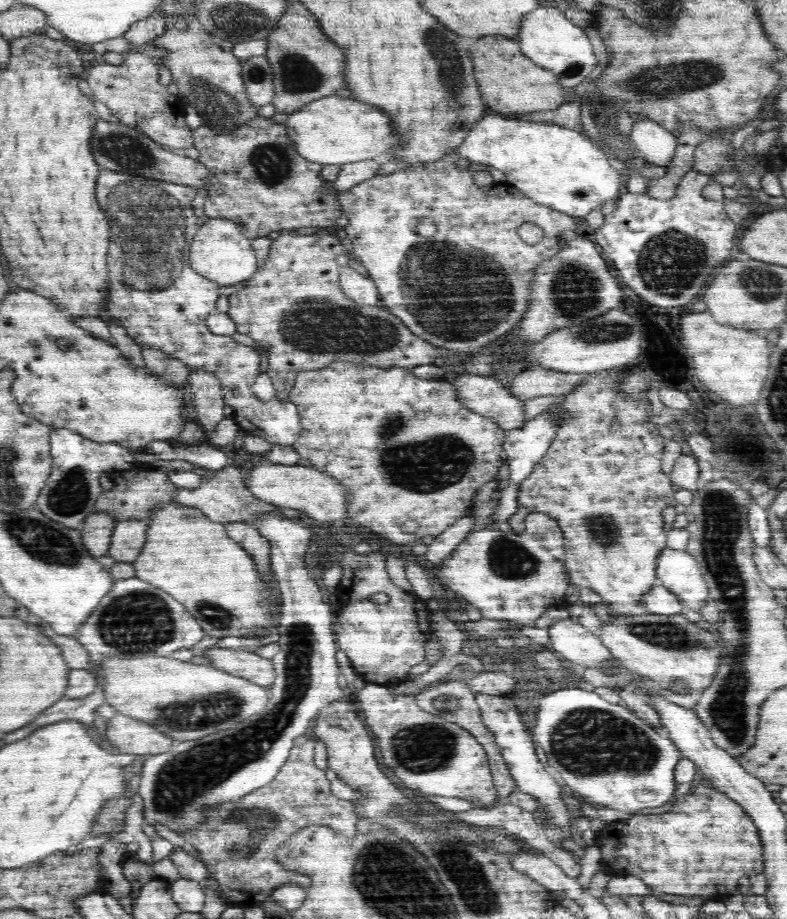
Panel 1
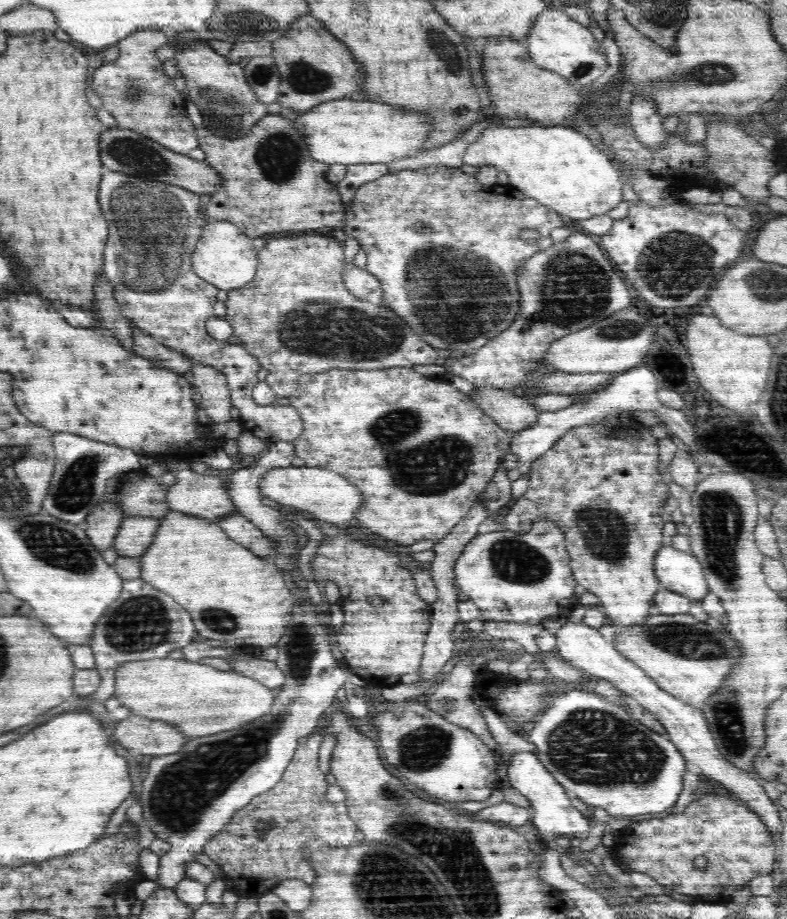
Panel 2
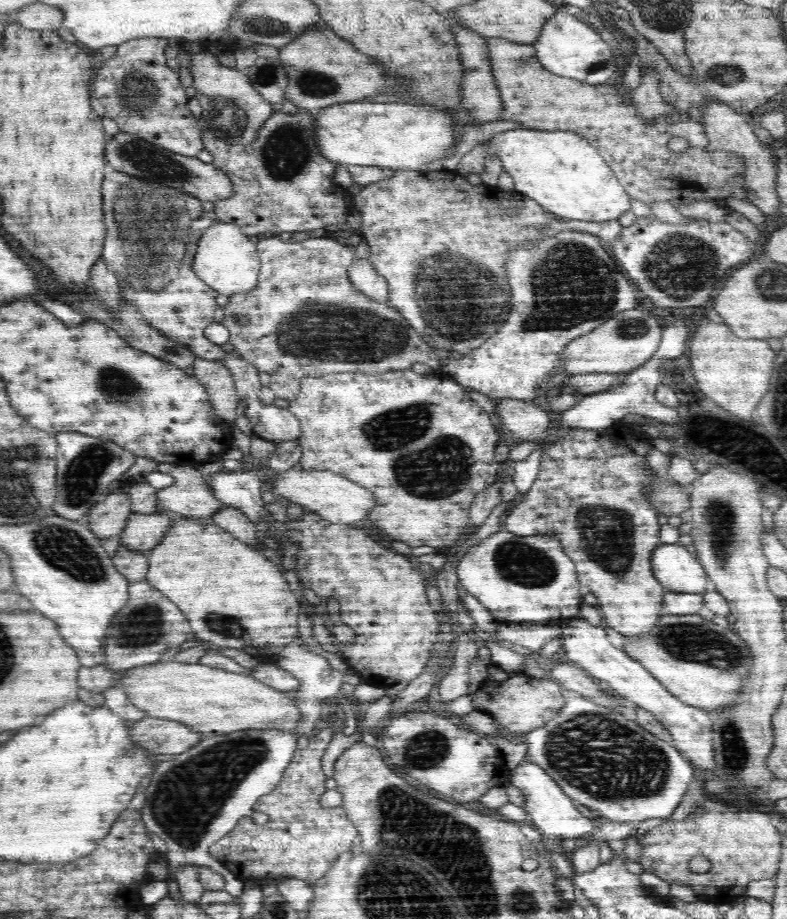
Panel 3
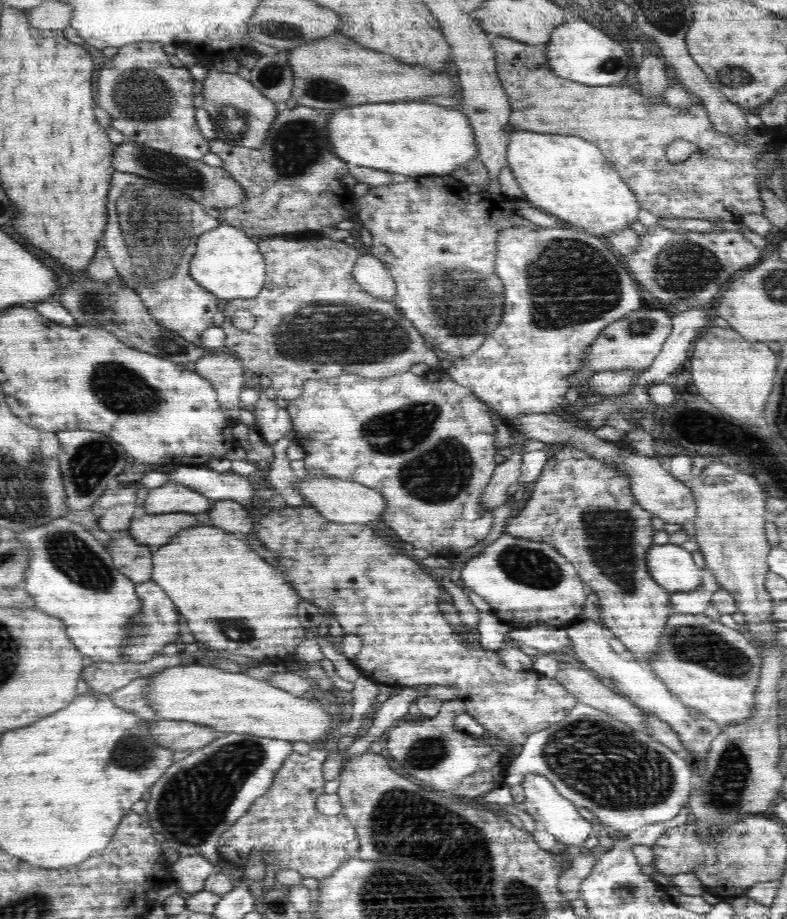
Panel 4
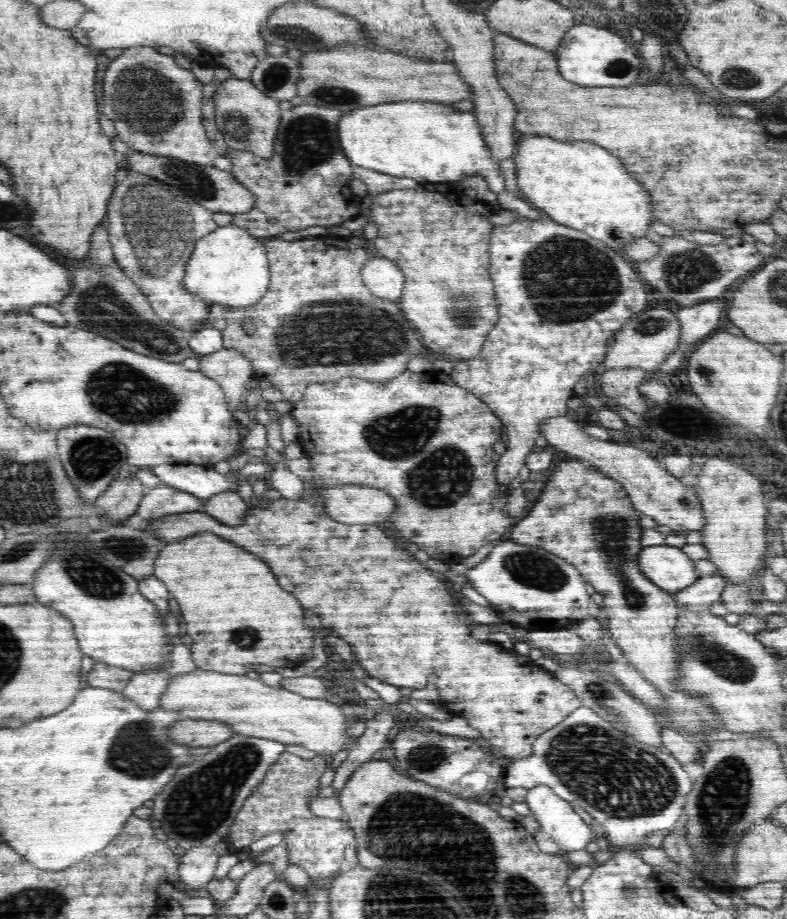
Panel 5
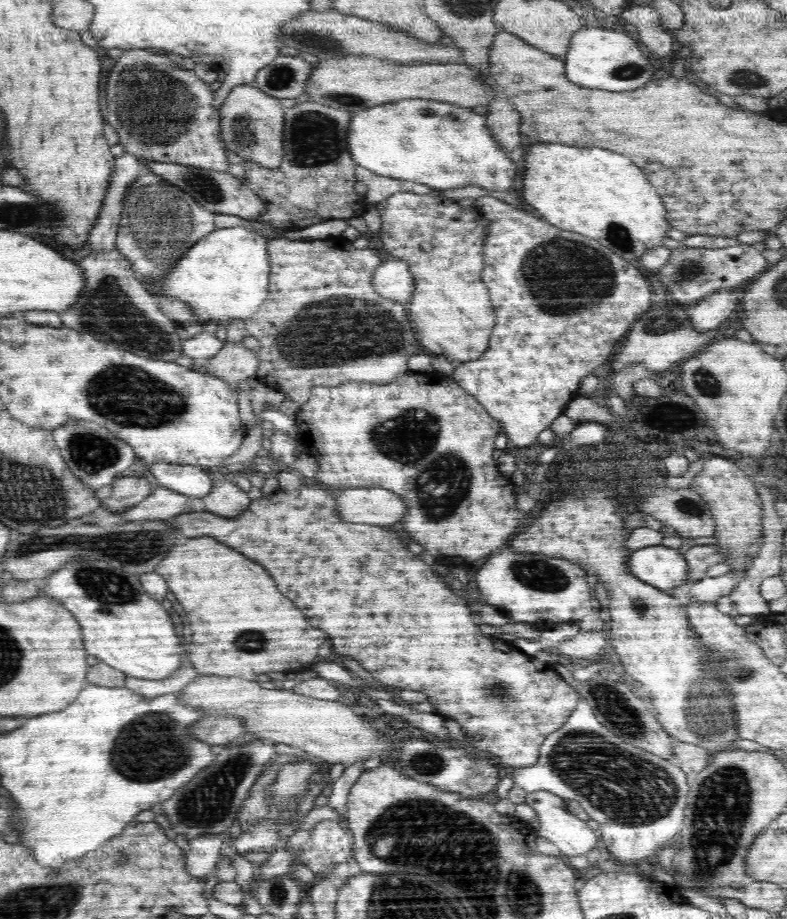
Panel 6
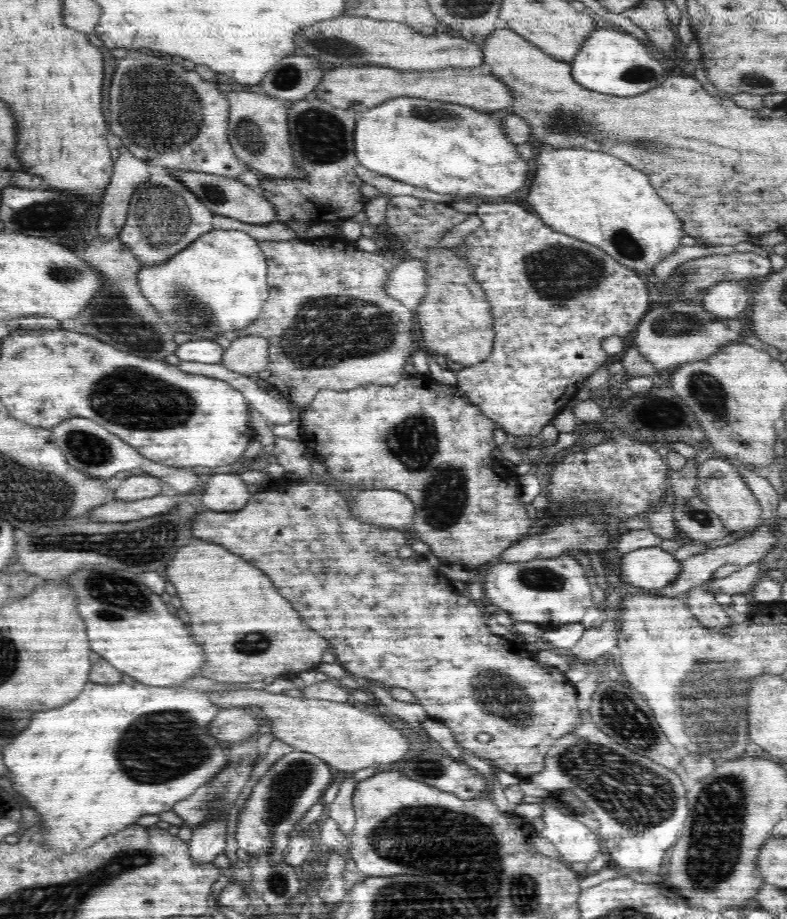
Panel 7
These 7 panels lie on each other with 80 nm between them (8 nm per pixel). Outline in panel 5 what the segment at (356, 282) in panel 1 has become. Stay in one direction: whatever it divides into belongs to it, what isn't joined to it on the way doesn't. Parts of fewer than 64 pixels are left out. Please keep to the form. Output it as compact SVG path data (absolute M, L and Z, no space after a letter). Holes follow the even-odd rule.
M374 256L362 268L362 281L372 294L397 302L403 292L403 276L394 261Z

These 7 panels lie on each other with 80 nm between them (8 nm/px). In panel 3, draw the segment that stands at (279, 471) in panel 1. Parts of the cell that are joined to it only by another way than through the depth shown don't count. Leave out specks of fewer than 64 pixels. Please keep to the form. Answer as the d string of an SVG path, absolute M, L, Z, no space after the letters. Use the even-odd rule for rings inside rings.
M288 469L273 478L275 497L281 501L292 501L306 510L318 513L324 520L339 525L352 525L365 520L371 508L375 505L374 496L345 476L334 474L329 470L300 470Z

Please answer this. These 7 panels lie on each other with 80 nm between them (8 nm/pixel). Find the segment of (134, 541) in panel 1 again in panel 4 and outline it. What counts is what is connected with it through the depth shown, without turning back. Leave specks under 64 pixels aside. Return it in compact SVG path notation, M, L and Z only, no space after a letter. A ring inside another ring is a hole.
M138 513L127 532L140 546L156 550L170 543L175 535L187 530L187 527L200 525L204 526L204 523L198 521L194 513Z

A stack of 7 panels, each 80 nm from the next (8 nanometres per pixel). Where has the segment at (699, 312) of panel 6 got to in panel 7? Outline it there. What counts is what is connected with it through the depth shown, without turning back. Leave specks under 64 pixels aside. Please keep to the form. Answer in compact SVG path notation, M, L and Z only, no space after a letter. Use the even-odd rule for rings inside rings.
M724 281L706 290L700 301L706 313L712 314L716 319L735 318L746 310L747 303L750 302L750 291L741 282Z

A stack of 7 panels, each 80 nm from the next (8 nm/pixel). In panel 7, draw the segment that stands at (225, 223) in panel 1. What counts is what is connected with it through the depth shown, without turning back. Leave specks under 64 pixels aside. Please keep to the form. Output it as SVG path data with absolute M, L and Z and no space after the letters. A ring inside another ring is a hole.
M211 230L164 264L150 268L140 267L137 274L140 292L174 333L189 334L192 340L215 341L222 335L235 338L232 332L250 326L258 318L269 294L266 260L258 246L260 243L244 231Z

